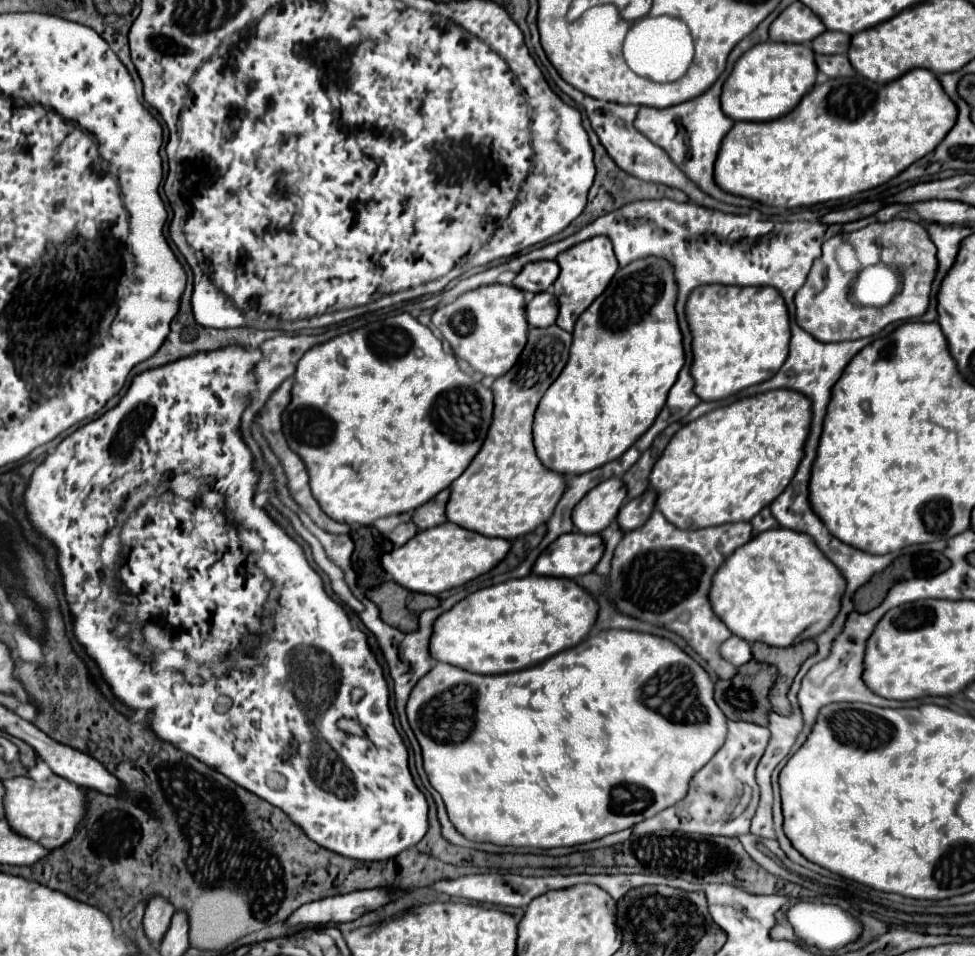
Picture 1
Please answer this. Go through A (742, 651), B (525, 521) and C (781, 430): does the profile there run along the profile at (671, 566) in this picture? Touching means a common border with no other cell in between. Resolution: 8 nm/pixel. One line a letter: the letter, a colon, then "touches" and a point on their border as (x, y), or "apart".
A: touches (723, 657)
B: apart
C: touches (696, 529)

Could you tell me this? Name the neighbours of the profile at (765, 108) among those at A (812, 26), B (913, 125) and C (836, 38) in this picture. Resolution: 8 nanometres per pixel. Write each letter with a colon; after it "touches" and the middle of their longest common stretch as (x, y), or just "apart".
A: touches (788, 42)
B: touches (780, 116)
C: touches (812, 48)

